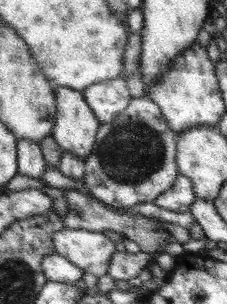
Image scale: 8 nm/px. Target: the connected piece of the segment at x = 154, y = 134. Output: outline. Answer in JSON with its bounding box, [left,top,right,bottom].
[82,96,180,208]

